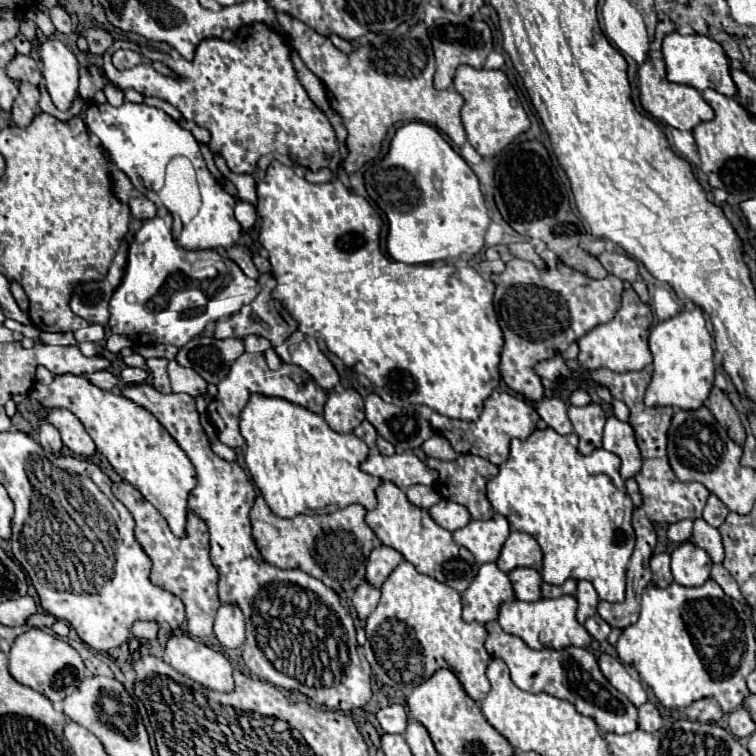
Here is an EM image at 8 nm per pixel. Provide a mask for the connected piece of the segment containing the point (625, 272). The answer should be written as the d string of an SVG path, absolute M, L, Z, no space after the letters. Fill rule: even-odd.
M604 251L604 253L600 253L598 261L602 263L602 267L604 267L610 275L614 275L614 277L618 277L618 279L622 279L622 281L632 283L632 281L636 281L636 277L638 277L636 261L630 259L630 257L626 257L626 255L622 255L622 253L606 253L606 251Z

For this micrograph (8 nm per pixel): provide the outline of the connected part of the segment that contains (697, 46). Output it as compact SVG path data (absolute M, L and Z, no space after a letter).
M668 33L662 41L662 55L664 55L664 63L666 63L666 79L672 83L682 83L682 85L690 85L698 91L704 89L714 89L718 93L724 93L728 97L736 95L736 85L730 77L730 69L728 69L728 59L720 47L720 43L716 43L714 39L706 37L706 35L680 35L680 33Z

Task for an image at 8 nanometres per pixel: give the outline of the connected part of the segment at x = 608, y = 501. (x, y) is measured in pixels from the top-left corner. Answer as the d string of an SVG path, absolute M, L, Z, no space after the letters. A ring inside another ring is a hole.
M548 427L544 431L536 429L526 441L512 439L508 461L500 465L500 473L488 483L488 501L492 503L496 513L508 519L510 529L530 533L538 541L544 553L542 579L546 583L562 585L568 577L586 579L594 585L602 601L624 601L624 575L636 545L636 535L630 525L634 507L618 469L620 459L602 447L592 455L578 453L578 437L574 433L558 435Z

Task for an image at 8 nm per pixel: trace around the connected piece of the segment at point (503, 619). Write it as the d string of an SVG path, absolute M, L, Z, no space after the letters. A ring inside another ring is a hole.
M564 595L558 599L540 599L534 603L518 599L500 603L498 625L506 633L520 637L532 649L564 649L570 645L588 647L592 641L592 637L588 637L588 631L576 621L576 599L572 595Z

